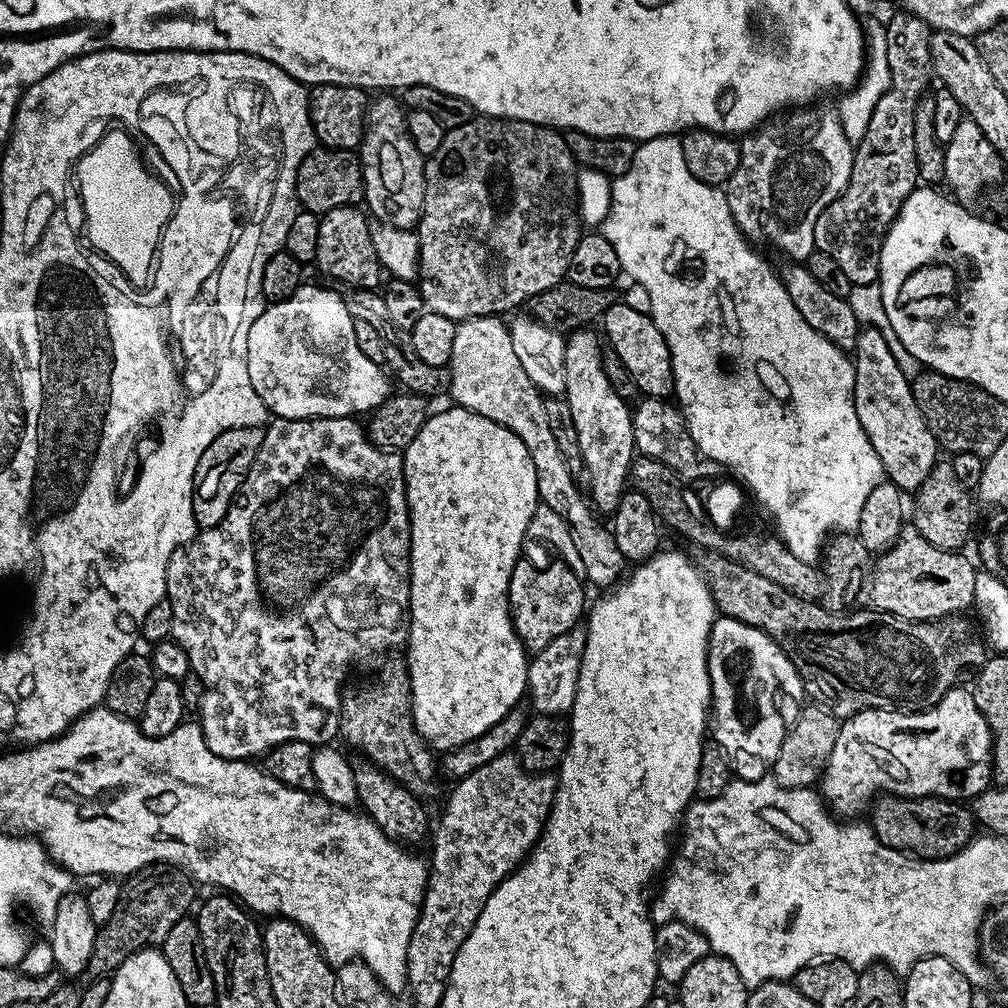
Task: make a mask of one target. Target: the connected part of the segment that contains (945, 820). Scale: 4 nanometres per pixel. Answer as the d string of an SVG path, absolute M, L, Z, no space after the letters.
M884 794L871 805L870 827L887 848L899 852L907 852L910 856L918 856L921 860L944 860L953 856L974 839L974 817L971 807L955 800L945 800L943 796L897 796Z

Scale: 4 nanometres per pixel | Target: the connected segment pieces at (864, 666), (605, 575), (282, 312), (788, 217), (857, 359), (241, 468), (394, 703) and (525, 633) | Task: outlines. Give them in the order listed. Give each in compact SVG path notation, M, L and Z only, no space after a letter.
M700 550L695 554L694 563L708 583L717 613L765 632L788 655L805 685L811 691L813 688L822 699L828 700L824 702L837 718L847 718L871 708L891 708L902 712L935 708L949 688L957 687L963 676L971 677L984 665L985 641L978 635L977 629L960 620L964 618L959 615L917 622L879 610L831 612L815 599L796 596L792 590L784 589L778 582L770 582L770 578L764 578L760 572L726 558L721 552Z
M499 315L475 316L472 320L462 320L456 325L454 334L454 354L450 365L450 396L453 396L459 407L470 410L474 414L482 414L482 418L490 418L490 422L498 422L498 426L506 426L530 450L530 462L534 462L534 474L538 478L539 503L550 506L566 518L566 526L570 526L570 535L578 549L578 555L586 566L586 580L589 585L597 584L600 590L608 590L613 587L625 575L626 561L618 550L618 542L614 542L614 534L611 527L604 524L599 515L594 511L589 497L576 485L577 477L566 466L566 458L562 458L562 450L558 447L558 441L554 439L554 433L550 431L550 422L546 419L545 397L540 389L530 382L526 370L522 370L522 362L518 362L518 354L514 351L512 334L507 323L503 324Z
M301 283L296 293L269 303L246 338L246 366L254 386L273 417L314 420L317 416L350 416L371 413L388 399L389 373L370 362L354 342L352 318L343 295Z
M800 106L795 110L785 111L777 115L774 122L765 123L747 133L739 141L738 170L734 170L726 185L730 214L739 226L740 233L757 245L769 244L770 247L777 248L782 255L789 256L789 261L792 262L807 261L808 256L816 251L814 222L818 222L830 202L844 193L852 173L854 145L843 132L837 109L832 106L816 107L820 106Z
M861 327L854 349L854 367L854 410L858 410L858 422L862 422L862 430L866 438L870 438L870 446L874 446L882 462L884 476L895 483L902 493L915 493L916 489L922 486L922 482L926 482L930 470L938 462L938 445L930 426L926 426L926 418L922 418L922 410L918 410L914 402L910 377L902 374L894 354L890 354L890 345L887 344L886 338L882 338L879 327Z
M242 426L226 430L222 434L218 434L218 438L214 438L214 442L210 442L210 446L198 462L192 492L197 529L213 528L218 526L218 522L222 522L222 518L226 518L232 501L236 498L236 493L240 491L242 482L248 477L250 466L262 446L263 437L263 427Z
M385 659L379 665L381 668L376 680L361 688L348 686L343 689L340 697L340 736L350 747L357 748L363 759L379 766L403 788L425 794L432 788L432 779L438 776L438 760L428 741L416 732L414 726L412 687L405 661L392 659Z
M521 558L516 561L508 579L508 611L512 614L512 625L525 649L532 654L540 652L553 642L554 638L577 627L586 612L585 581L563 562L555 563L539 568L527 558Z

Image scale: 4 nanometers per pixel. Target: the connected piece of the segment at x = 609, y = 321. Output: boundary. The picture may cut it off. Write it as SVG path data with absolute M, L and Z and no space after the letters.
M623 302L611 304L604 312L602 325L603 335L608 335L610 348L622 358L622 363L630 372L631 378L637 383L639 391L648 398L668 398L673 395L672 359L670 350L658 330L654 326L651 315L647 312L630 310Z

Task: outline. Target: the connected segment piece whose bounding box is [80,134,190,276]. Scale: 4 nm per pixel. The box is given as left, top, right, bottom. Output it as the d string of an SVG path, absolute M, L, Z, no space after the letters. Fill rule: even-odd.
M109 136L100 144L100 149L92 152L88 160L84 160L84 198L88 208L86 222L90 222L92 240L96 240L98 250L112 252L124 268L128 268L128 276L140 274L144 276L144 268L152 252L152 244L156 240L162 240L162 234L168 232L170 216L164 212L162 198L184 188L190 182L180 176L171 163L160 172L160 153L154 152L154 145L145 152L132 152L128 149L128 140L124 136ZM142 258L142 266L138 266L138 260Z

